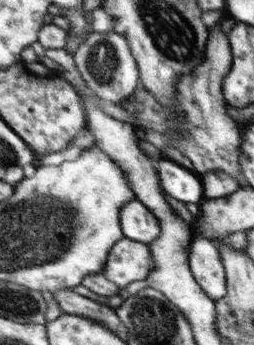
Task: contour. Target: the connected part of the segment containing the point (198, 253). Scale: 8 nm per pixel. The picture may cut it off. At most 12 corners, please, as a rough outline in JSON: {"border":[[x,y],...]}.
{"border":[[206,234],[190,242],[189,269],[214,301],[227,281],[216,245]]}

